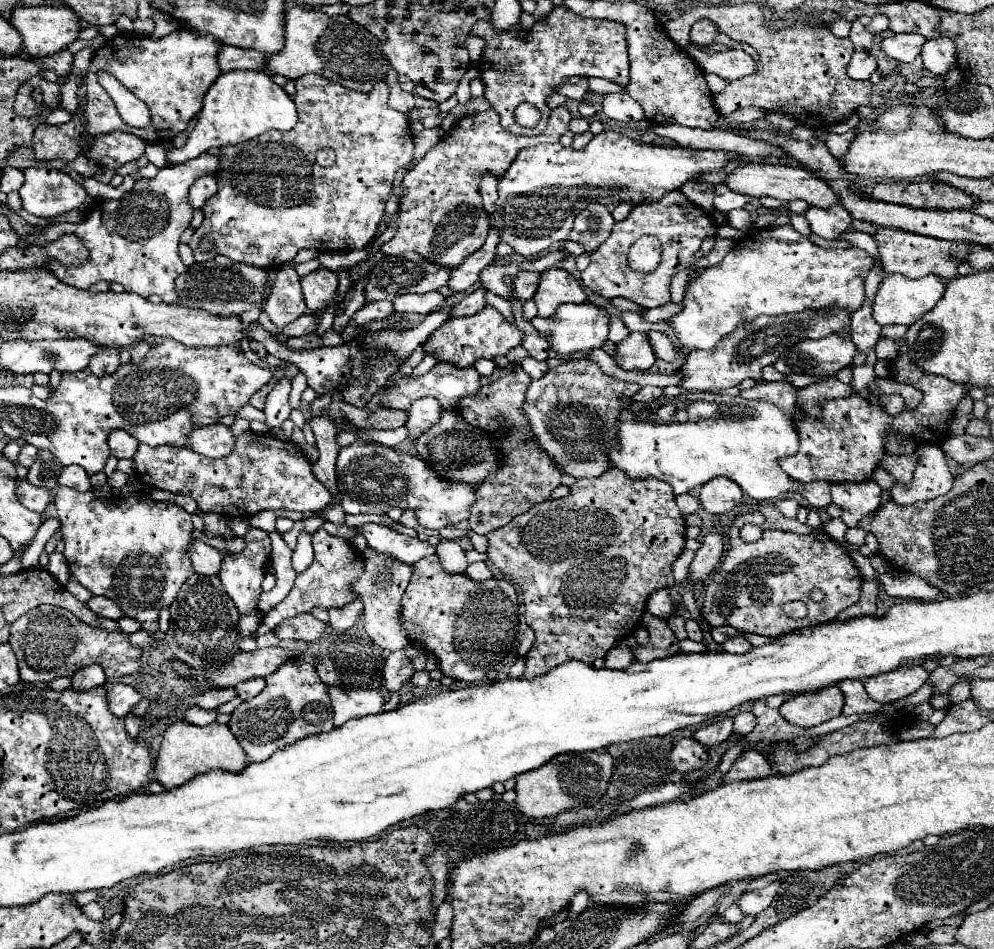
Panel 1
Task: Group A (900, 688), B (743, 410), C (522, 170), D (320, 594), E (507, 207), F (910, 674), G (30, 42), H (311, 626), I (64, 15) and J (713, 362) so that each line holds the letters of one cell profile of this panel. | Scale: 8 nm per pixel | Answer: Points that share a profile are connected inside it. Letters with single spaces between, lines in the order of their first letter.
A F
B
C E
D
G I
H
J

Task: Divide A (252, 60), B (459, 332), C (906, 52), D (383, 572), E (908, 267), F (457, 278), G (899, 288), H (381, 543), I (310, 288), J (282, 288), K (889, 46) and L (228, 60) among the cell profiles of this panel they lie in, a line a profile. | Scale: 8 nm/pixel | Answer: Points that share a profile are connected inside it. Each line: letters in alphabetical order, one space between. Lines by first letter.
A L
B
C K
D
E
F
G
H
I
J

